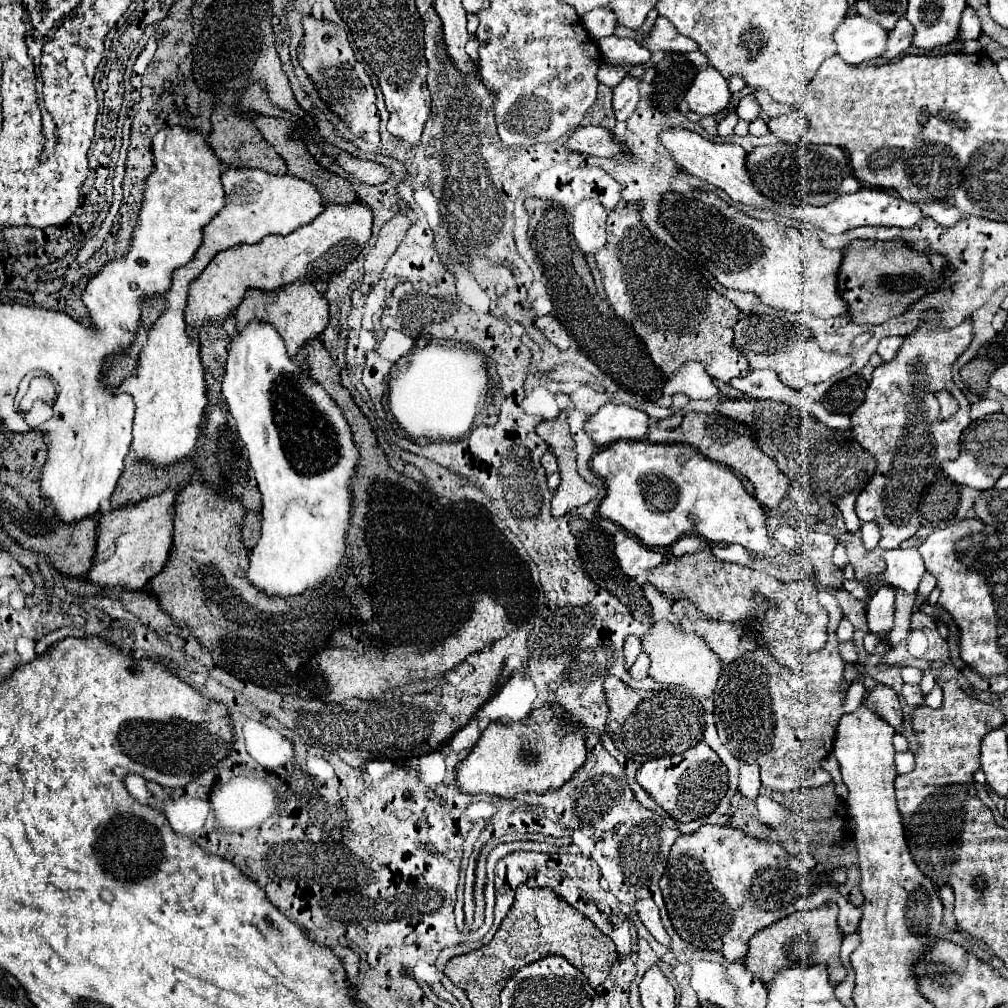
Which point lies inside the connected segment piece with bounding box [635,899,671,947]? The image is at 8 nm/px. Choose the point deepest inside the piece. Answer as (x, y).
(647, 910)

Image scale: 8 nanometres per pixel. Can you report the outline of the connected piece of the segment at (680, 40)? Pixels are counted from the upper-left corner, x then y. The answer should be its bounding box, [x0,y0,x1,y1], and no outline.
[641,15,697,53]

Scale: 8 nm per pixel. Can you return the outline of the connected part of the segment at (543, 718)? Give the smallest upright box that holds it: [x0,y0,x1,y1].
[455,705,585,799]

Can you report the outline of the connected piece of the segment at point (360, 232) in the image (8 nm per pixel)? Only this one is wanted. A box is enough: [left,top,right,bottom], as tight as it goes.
[185,201,373,329]

